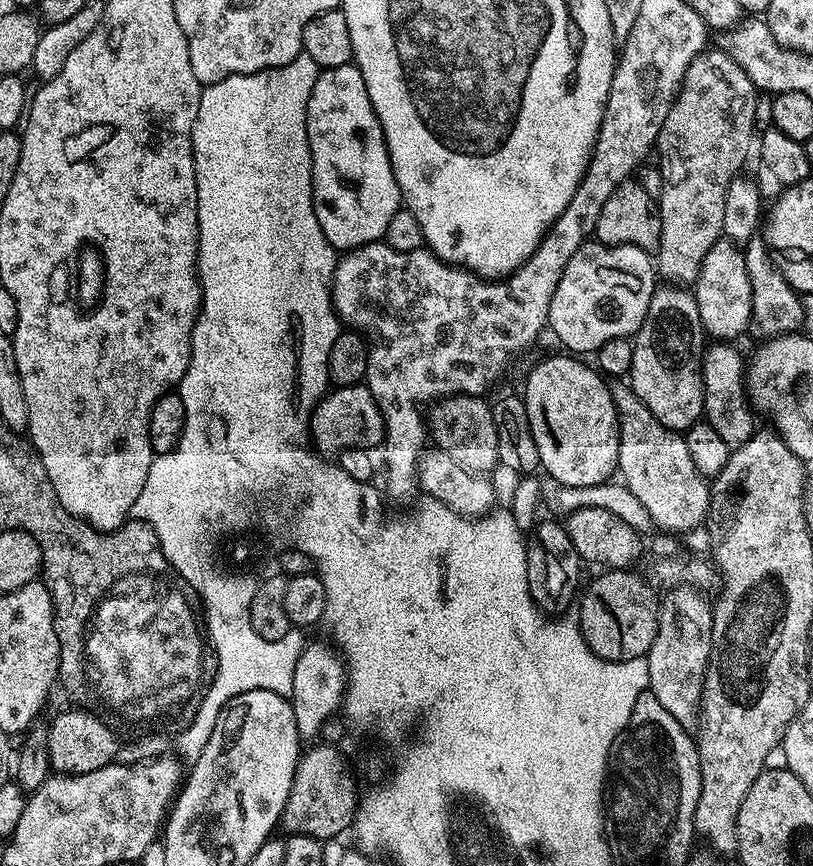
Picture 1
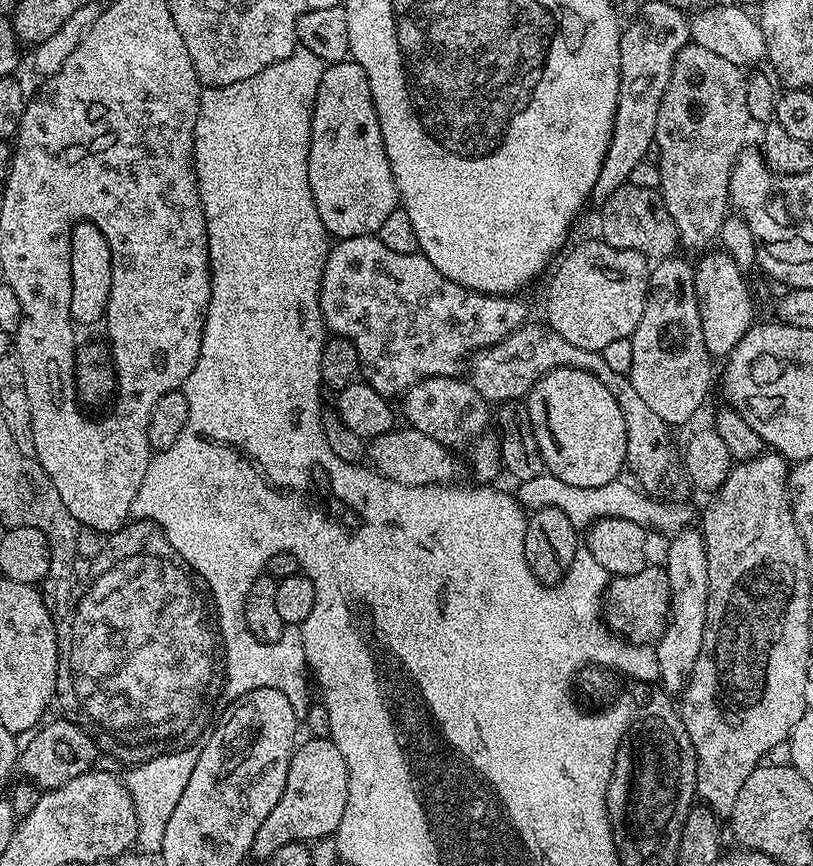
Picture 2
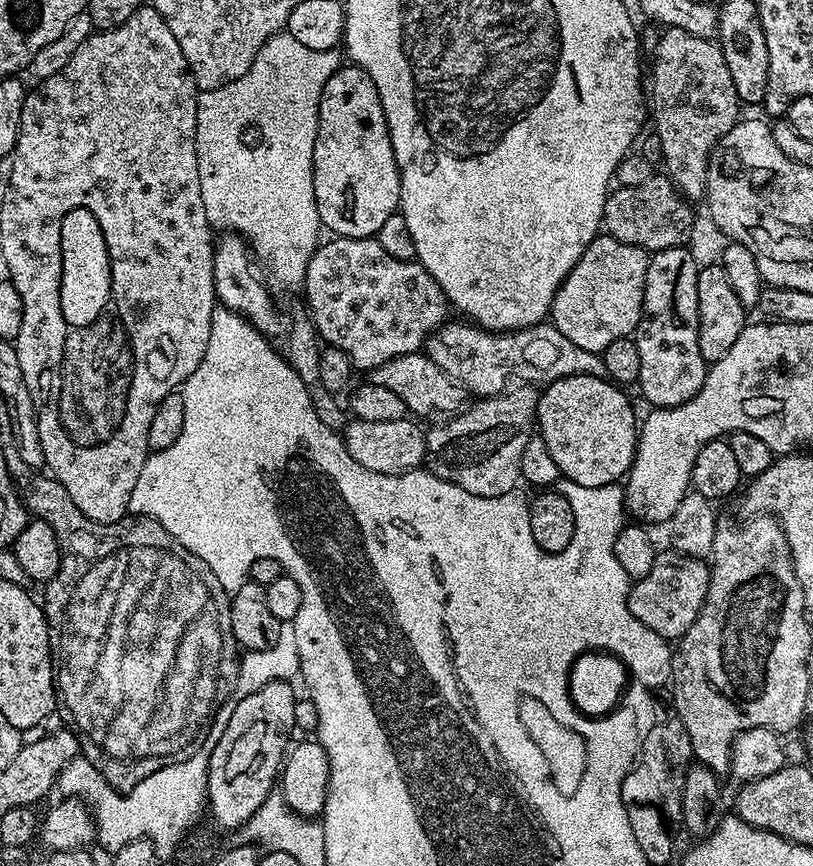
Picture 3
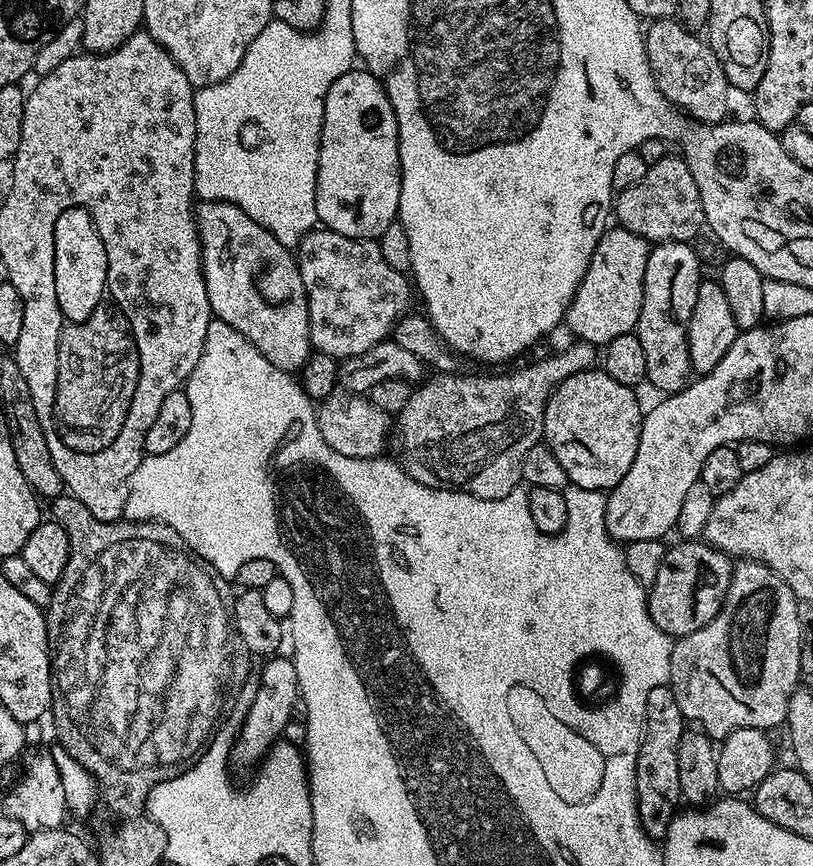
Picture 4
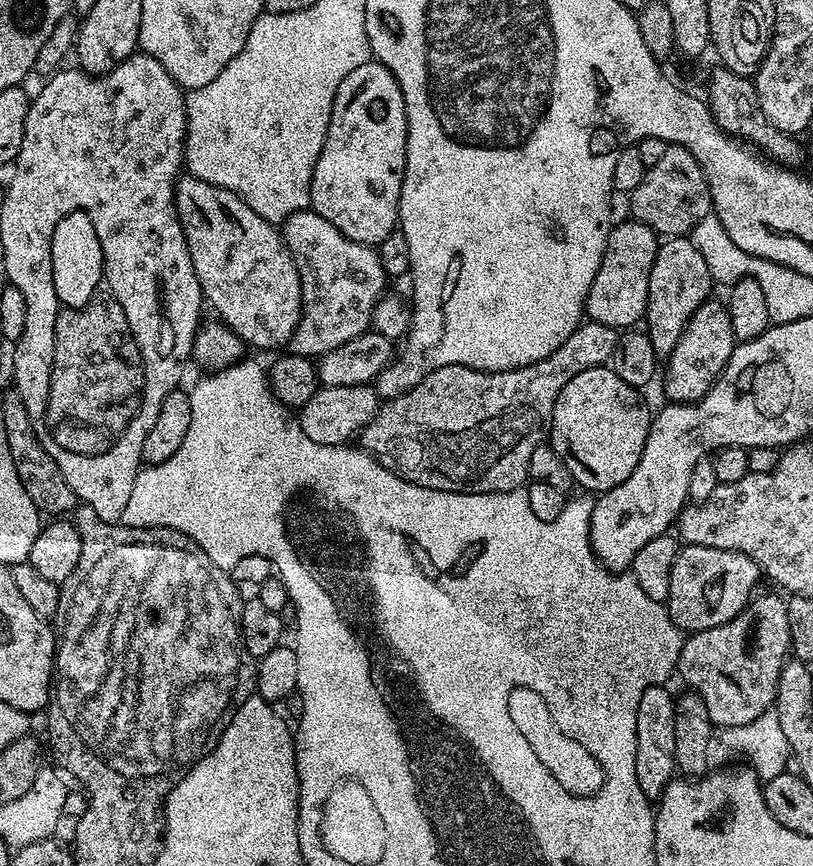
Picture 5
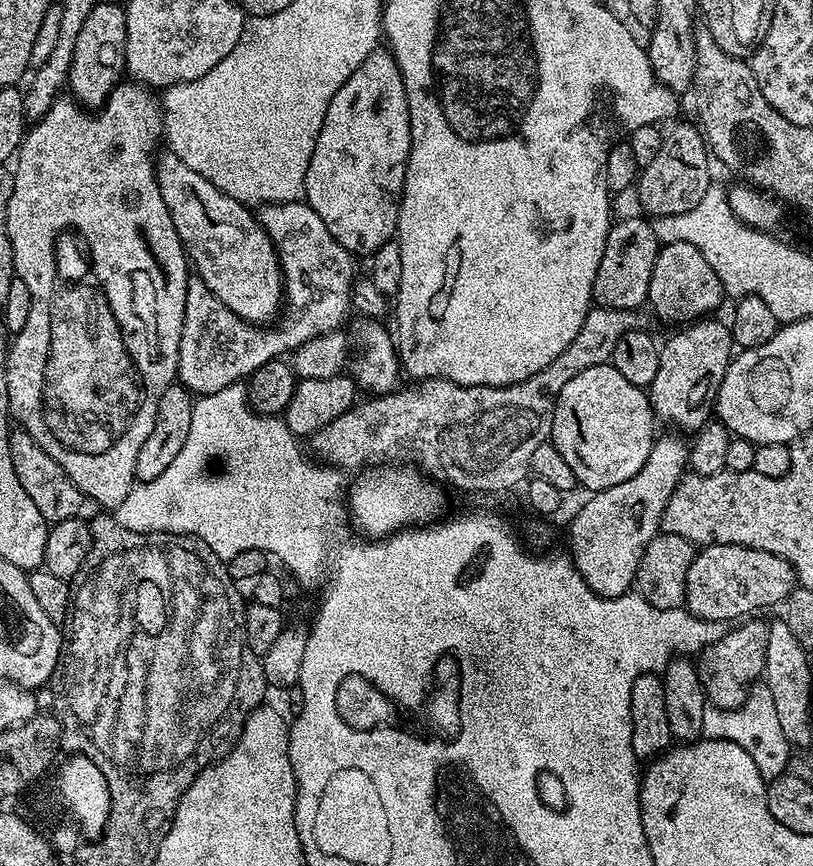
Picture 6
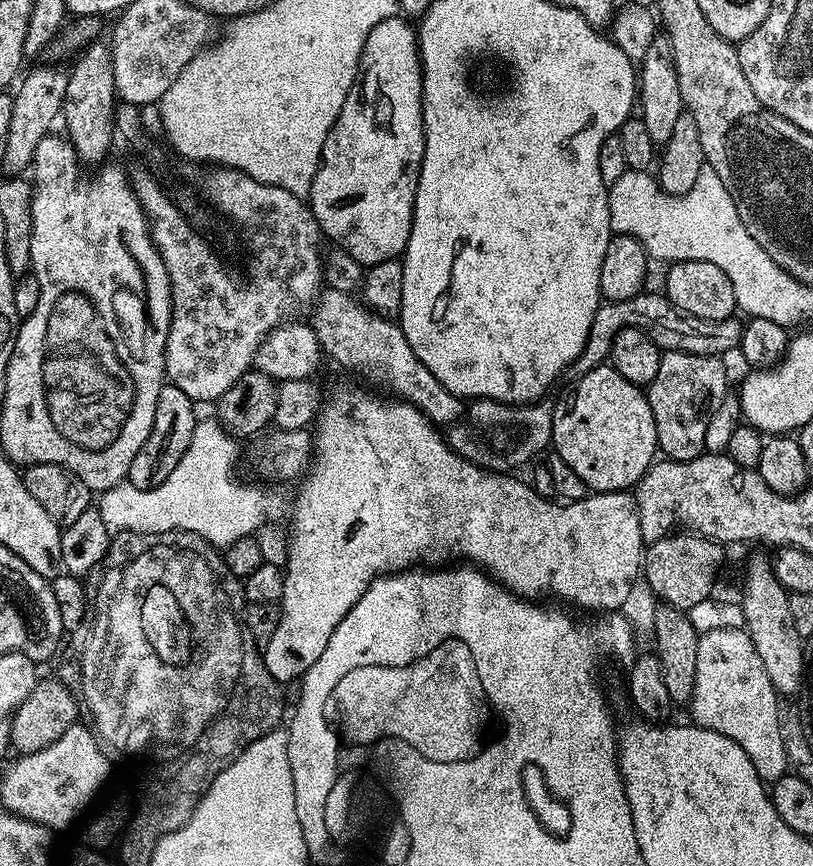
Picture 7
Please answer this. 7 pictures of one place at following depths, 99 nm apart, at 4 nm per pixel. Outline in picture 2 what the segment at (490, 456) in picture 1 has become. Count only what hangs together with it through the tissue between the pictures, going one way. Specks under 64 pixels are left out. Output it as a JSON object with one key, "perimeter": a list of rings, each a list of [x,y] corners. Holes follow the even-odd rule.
{"perimeter":[[[431,376],[410,386],[408,391],[403,393],[403,400],[404,416],[408,419],[405,421],[449,450],[456,450],[459,444],[471,445],[489,431],[489,401],[484,400],[482,394],[478,394],[478,390],[474,390],[474,386],[467,379]]]}

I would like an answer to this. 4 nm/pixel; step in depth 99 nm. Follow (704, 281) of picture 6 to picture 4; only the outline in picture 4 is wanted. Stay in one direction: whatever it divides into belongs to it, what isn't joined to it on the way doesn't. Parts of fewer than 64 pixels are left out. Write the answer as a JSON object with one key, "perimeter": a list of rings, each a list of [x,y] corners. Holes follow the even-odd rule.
{"perimeter":[[[666,242],[649,251],[644,279],[642,310],[634,329],[642,350],[646,350],[647,383],[653,384],[660,394],[681,392],[693,375],[688,353],[688,327],[694,302],[698,302],[698,286],[702,279],[700,260],[691,243]]]}

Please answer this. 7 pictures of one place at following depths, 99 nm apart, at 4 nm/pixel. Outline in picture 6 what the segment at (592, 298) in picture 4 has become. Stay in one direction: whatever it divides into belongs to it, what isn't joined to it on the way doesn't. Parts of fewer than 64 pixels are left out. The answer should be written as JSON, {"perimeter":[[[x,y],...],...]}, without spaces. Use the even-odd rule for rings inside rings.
{"perimeter":[[[639,217],[617,219],[606,234],[606,246],[602,250],[602,262],[598,262],[598,274],[594,274],[593,301],[602,308],[636,310],[647,301],[650,290],[650,274],[654,274],[654,262],[658,251],[655,229]]]}

